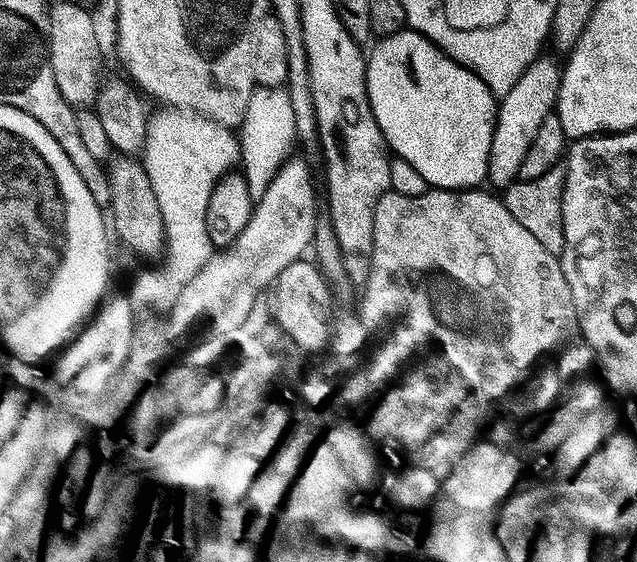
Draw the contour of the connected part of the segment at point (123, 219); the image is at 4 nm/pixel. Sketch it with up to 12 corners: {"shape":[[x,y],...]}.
{"shape":[[107,161],[114,236],[144,262],[164,255],[164,223],[143,163]]}

